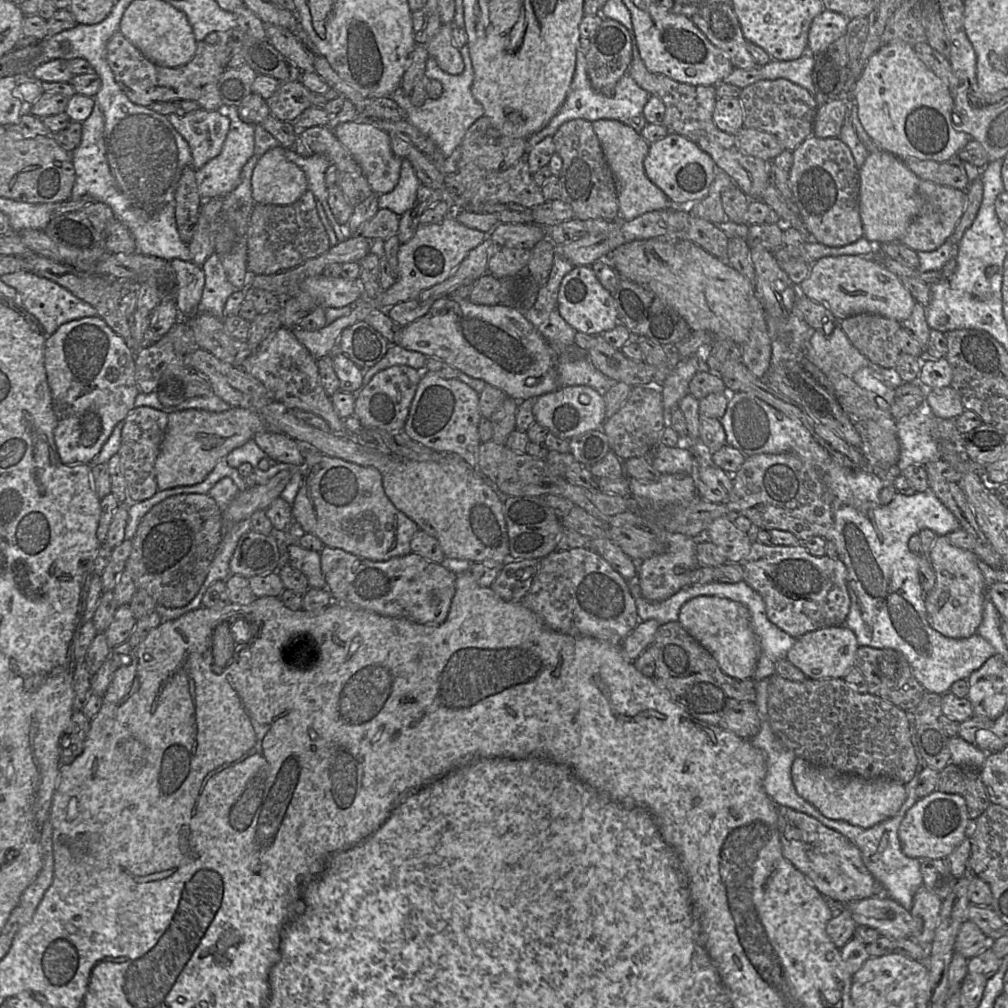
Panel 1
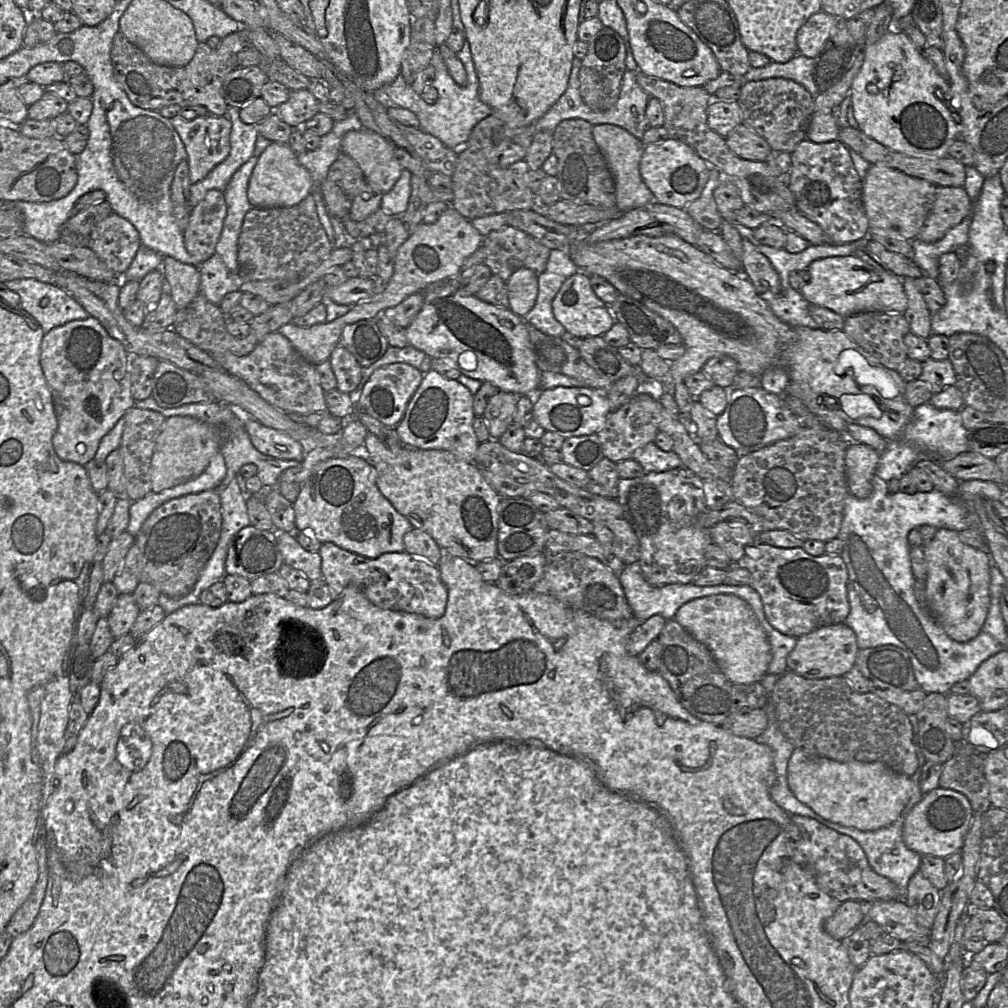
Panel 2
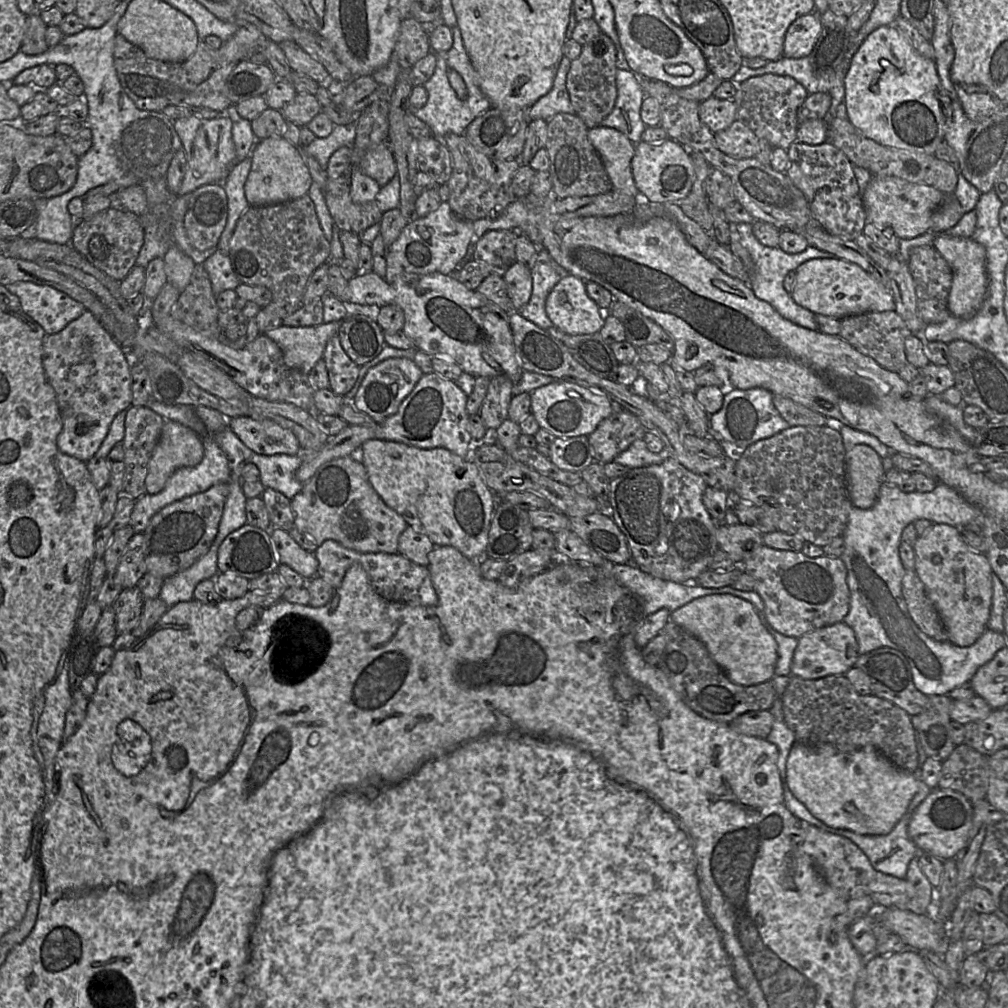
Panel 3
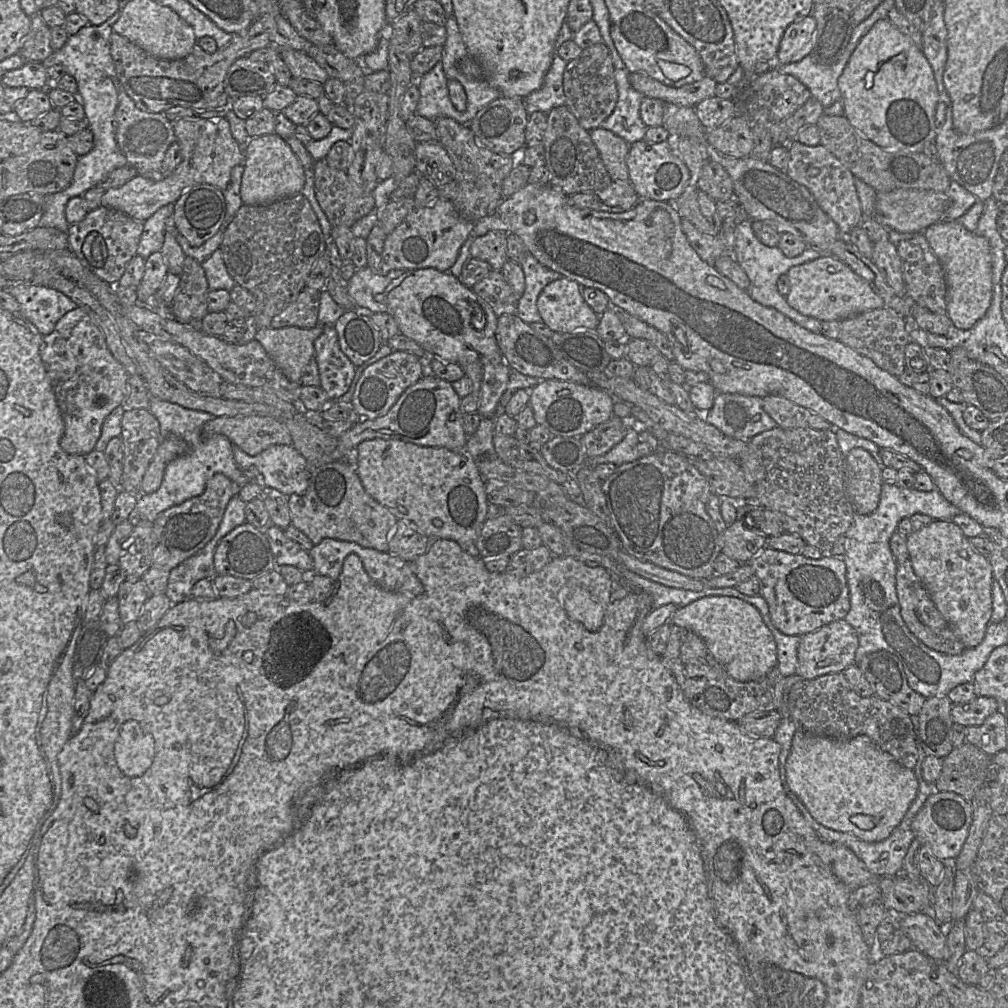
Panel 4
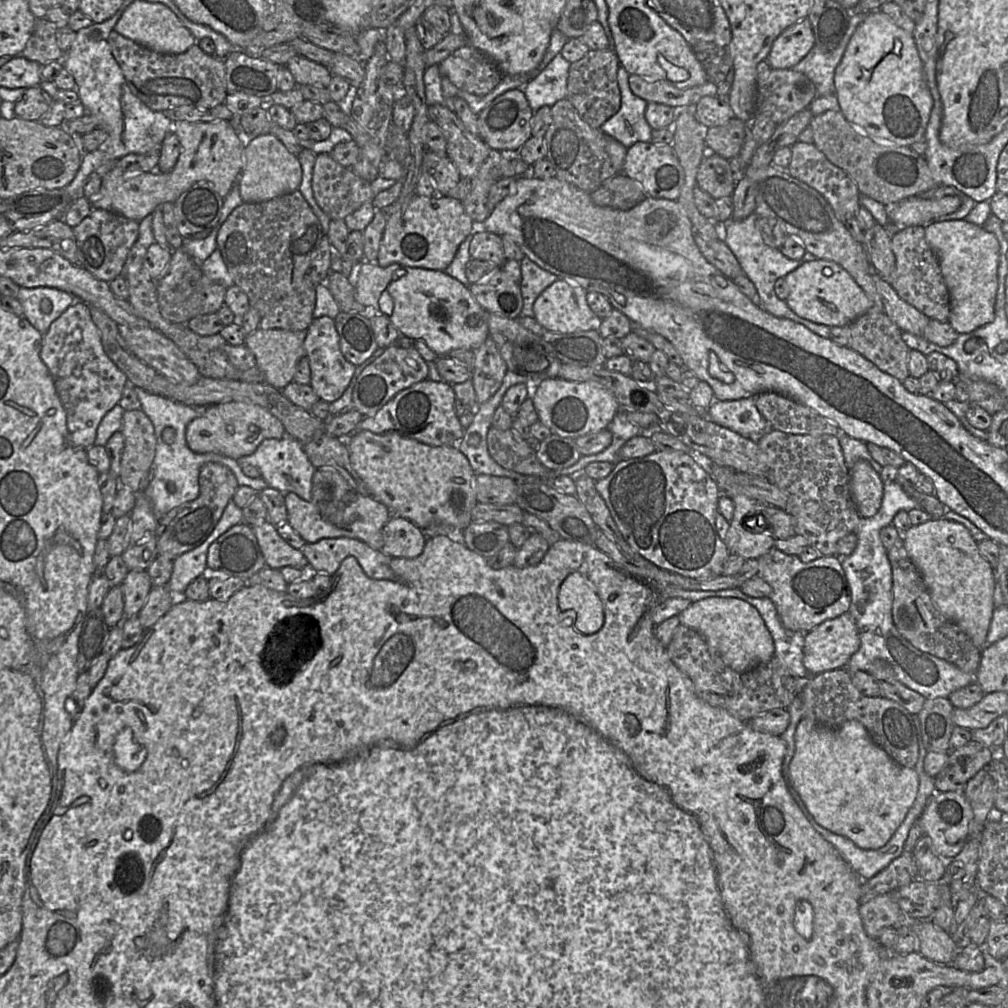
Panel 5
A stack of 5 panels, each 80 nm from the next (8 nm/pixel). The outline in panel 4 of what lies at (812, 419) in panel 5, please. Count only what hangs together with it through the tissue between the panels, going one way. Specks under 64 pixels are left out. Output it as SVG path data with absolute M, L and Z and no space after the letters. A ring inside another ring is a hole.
M777 395L762 398L764 411L782 429L810 428L828 430L833 425L819 414Z

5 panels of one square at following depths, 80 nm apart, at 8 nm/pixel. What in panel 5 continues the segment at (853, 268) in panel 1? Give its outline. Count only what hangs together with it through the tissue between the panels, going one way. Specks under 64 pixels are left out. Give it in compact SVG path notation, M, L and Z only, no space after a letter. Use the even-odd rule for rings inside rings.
M831 260L805 261L784 278L788 285L787 305L798 316L811 322L829 327L848 326L871 307L869 298L853 277Z

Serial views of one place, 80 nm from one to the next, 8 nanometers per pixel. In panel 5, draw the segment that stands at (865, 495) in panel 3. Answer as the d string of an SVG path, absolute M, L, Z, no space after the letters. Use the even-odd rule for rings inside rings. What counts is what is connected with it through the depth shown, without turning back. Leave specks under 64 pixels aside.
M865 460L857 461L850 470L850 490L861 517L874 516L880 509L884 482Z

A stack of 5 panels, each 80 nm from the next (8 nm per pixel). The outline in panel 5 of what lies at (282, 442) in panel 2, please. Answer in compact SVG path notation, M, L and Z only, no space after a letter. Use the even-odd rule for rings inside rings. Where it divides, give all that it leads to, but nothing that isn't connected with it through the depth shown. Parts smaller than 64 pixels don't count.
M232 401L207 406L201 416L193 419L188 424L185 437L188 447L195 453L213 452L237 460L243 456L253 454L263 440L281 439L285 435L286 431L282 422L267 409L253 403Z

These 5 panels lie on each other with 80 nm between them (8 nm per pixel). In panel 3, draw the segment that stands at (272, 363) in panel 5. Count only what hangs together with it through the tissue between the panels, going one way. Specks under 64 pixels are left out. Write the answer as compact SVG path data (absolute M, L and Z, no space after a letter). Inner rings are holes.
M342 321L308 327L281 325L264 334L280 347L287 366L309 374L317 361L323 358L328 340L338 334Z

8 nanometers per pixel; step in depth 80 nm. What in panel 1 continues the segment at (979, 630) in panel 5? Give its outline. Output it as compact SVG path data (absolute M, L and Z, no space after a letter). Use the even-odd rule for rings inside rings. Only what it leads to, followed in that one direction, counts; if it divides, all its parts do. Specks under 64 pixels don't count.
M946 535L937 536L928 560L935 572L935 585L925 595L929 625L943 636L963 639L977 633L983 618L985 580L973 551L952 545Z

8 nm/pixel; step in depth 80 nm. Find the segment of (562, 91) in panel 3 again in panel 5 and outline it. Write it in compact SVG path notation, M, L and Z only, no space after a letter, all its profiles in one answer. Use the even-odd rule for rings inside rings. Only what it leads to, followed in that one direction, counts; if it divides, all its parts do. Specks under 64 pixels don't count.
M558 53L547 66L528 81L523 91L532 111L542 106L552 106L567 96L567 79L571 63Z

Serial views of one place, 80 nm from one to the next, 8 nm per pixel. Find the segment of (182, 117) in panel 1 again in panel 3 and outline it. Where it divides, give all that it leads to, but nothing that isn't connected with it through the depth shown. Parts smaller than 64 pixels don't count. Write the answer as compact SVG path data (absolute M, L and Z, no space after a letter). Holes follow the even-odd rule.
M221 114L214 119L190 116L173 122L187 160L187 170L176 196L192 193L206 184L222 183L237 163L232 138L232 122L228 115Z

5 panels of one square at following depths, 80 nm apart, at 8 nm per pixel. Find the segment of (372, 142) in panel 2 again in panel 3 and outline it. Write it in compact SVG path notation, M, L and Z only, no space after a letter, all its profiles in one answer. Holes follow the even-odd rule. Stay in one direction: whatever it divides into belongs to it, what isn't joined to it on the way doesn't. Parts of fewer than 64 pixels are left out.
M386 143L371 146L359 163L361 170L382 187L397 173L393 154Z

